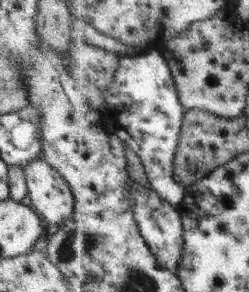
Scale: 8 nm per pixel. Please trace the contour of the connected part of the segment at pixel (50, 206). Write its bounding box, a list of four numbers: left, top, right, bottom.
[22,157,73,231]

